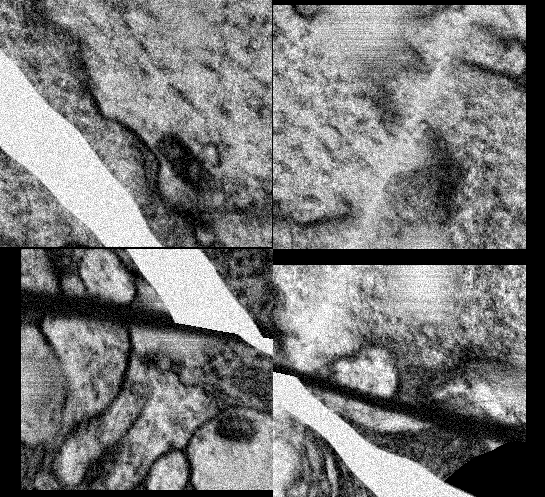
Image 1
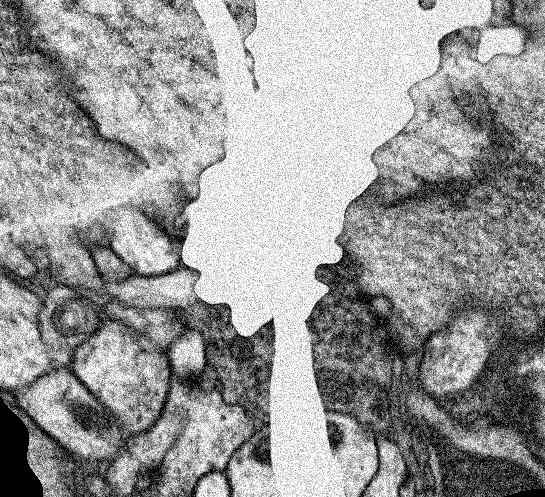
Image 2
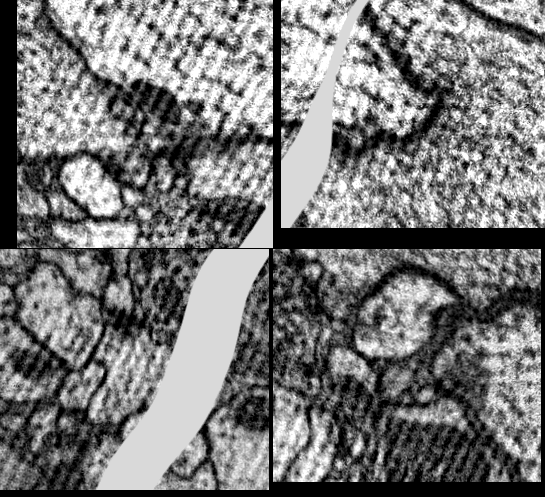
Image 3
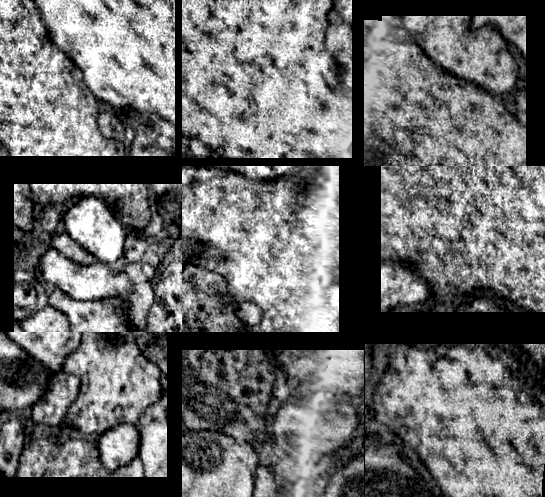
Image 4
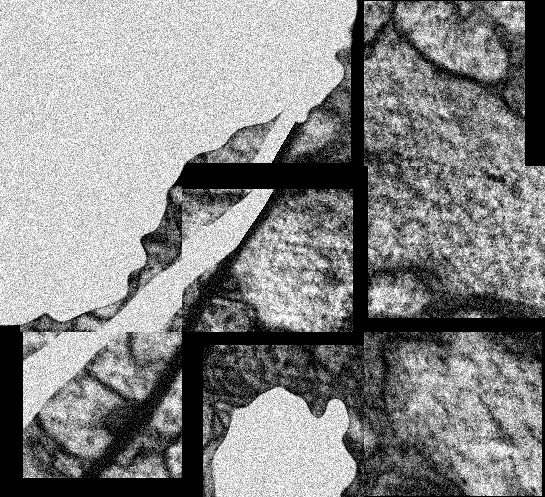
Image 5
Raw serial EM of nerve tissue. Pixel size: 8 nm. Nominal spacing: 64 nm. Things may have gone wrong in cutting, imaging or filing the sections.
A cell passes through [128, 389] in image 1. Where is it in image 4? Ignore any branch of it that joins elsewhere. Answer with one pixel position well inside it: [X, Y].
[63, 389]

